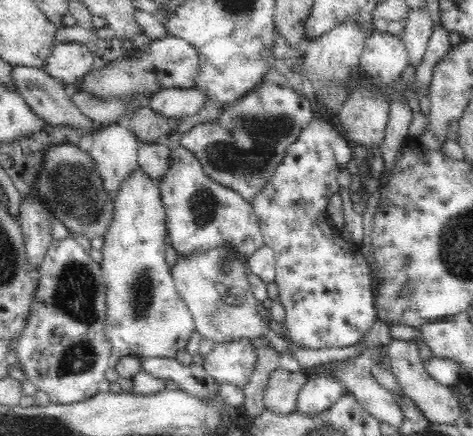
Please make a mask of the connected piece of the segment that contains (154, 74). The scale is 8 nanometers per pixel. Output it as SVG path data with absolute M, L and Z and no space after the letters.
M167 36L152 41L144 52L140 52L139 49L136 56L115 60L104 68L98 69L98 72L90 71L74 86L69 89L66 86L66 89L69 94L73 94L75 91L87 92L82 89L88 90L90 87L92 96L106 100L128 99L128 97L134 97L136 93L150 97L162 89L174 89L174 87L177 89L196 89L198 68L200 68L200 59L196 49L180 37Z

